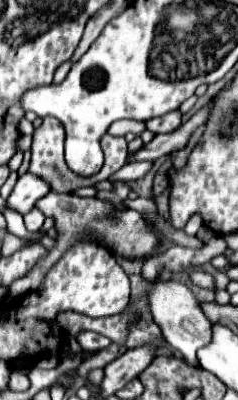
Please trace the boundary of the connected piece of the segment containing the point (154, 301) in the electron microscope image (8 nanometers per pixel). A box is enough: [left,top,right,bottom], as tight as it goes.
[147,279,211,363]

